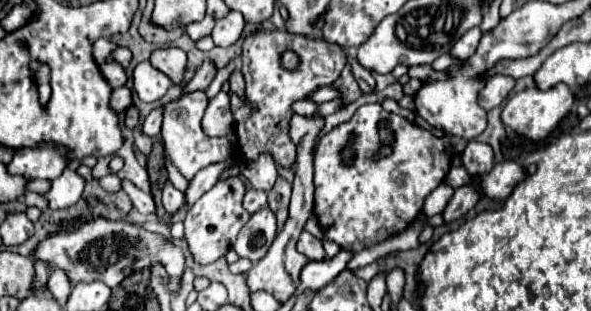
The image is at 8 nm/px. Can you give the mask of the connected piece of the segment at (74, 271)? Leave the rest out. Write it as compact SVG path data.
M106 218L86 222L76 230L58 232L58 234L46 238L44 242L40 242L34 254L36 254L36 258L42 258L42 262L48 262L50 268L66 270L72 284L100 280L100 282L106 282L108 286L116 288L132 272L150 270L154 264L162 264L166 270L166 276L168 276L168 292L176 294L180 290L182 274L186 270L184 252L180 250L178 244L166 240L160 234L148 232L140 226L106 220Z

